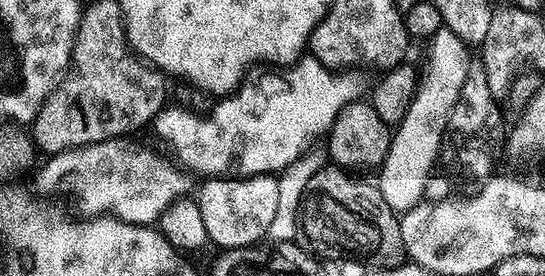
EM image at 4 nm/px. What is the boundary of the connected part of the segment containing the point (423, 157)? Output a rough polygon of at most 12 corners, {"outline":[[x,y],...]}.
{"outline":[[448,28],[427,41],[414,102],[378,187],[403,214],[425,199],[474,63]]}

